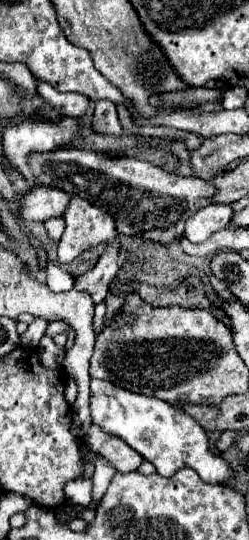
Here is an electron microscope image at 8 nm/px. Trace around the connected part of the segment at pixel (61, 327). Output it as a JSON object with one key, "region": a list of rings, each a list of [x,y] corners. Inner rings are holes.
{"region":[[[52,320],[52,322],[48,322],[48,328],[46,328],[46,332],[44,332],[44,336],[54,336],[54,334],[60,334],[60,332],[64,332],[64,334],[68,335],[68,341],[66,346],[66,351],[68,351],[74,344],[75,332],[74,330],[64,322],[64,320]]]}

